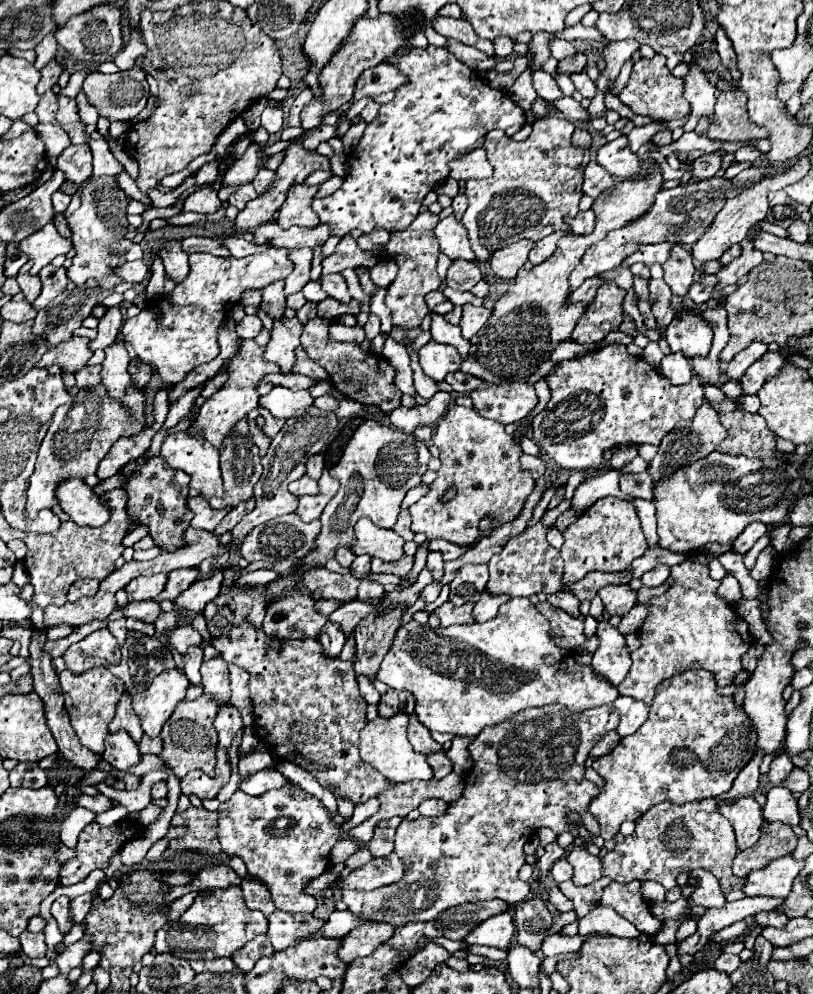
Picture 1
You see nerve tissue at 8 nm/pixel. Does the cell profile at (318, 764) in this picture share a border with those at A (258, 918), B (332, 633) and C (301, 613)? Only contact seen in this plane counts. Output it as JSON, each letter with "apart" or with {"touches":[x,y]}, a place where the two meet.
{"A":"apart","B":{"touches":[323,652]},"C":{"touches":[286,639]}}

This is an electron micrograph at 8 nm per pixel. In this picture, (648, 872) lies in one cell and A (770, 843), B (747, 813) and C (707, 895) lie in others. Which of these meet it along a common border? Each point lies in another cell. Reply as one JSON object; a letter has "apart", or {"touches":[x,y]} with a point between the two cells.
{"A":{"touches":[731,868]},"B":{"touches":[731,825]},"C":{"touches":[713,875]}}

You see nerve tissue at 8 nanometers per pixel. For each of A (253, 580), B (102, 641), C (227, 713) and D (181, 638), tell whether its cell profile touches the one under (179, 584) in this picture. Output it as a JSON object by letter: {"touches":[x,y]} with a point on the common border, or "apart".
{"A":"apart","B":"apart","C":"apart","D":"apart"}

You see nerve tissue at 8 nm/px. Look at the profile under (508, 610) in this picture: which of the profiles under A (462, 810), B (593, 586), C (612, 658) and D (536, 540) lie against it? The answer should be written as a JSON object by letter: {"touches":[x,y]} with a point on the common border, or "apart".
{"A":{"touches":[542,706]},"B":"apart","C":{"touches":[602,677]},"D":{"touches":[518,596]}}

